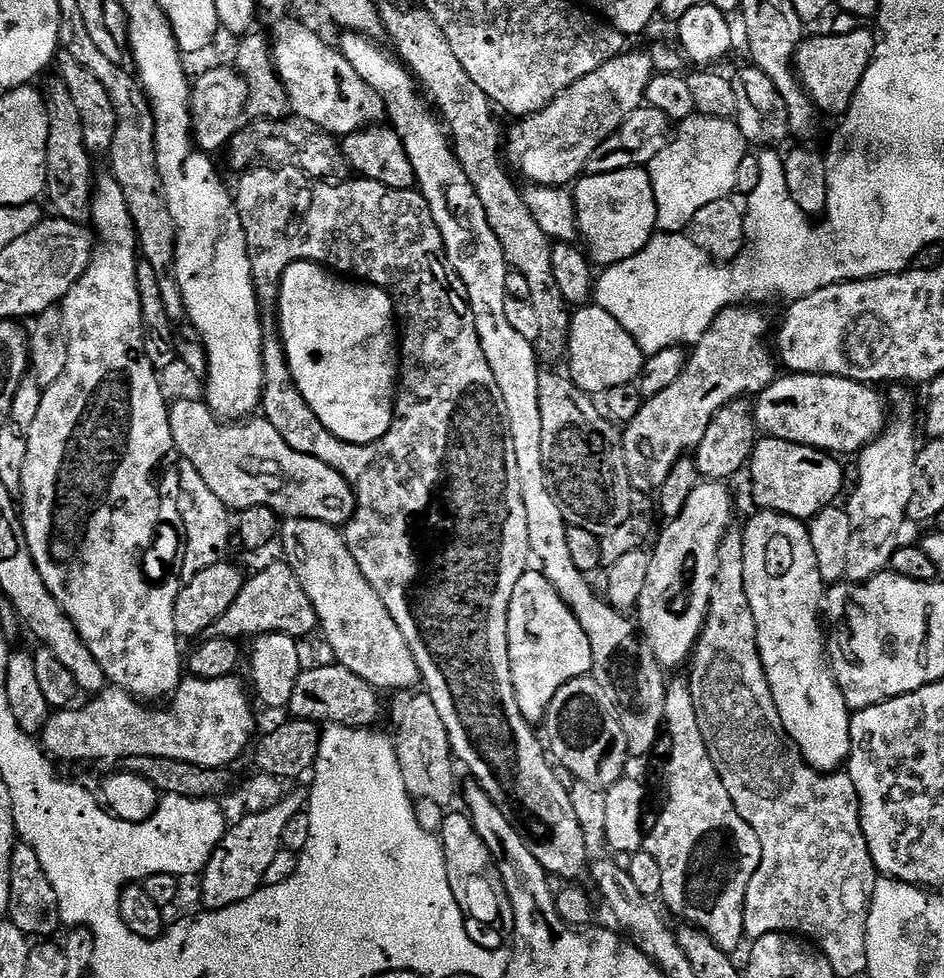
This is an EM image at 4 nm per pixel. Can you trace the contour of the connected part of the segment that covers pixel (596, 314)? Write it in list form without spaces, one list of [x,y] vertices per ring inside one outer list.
[[[599,306],[575,309],[566,351],[567,360],[570,379],[589,394],[603,394],[614,386],[631,384],[646,367],[646,353],[640,348],[640,343],[605,308]]]

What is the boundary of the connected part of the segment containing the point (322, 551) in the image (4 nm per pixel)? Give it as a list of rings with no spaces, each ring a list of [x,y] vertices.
[[[285,519],[282,536],[288,551],[287,563],[298,574],[298,582],[302,582],[302,590],[306,590],[306,598],[314,606],[319,627],[322,632],[324,628],[324,636],[338,663],[378,690],[419,685],[422,677],[414,654],[390,610],[386,610],[374,586],[366,582],[341,529],[326,522]]]

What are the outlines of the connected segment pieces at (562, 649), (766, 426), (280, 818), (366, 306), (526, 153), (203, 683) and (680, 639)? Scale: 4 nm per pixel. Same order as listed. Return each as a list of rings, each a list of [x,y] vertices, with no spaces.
[[[543,571],[525,572],[518,586],[514,586],[508,615],[508,653],[518,708],[530,722],[547,717],[552,699],[566,682],[593,671],[590,638]]]
[[[784,374],[777,378],[766,391],[759,393],[754,404],[756,425],[765,437],[773,436],[786,442],[805,444],[833,454],[841,454],[840,452],[859,454],[863,452],[867,444],[872,444],[879,436],[884,435],[890,420],[889,409],[888,412],[884,409],[884,400],[876,392],[879,391],[873,385],[859,384],[856,380],[837,376]]]
[[[289,791],[274,810],[264,810],[262,814],[244,814],[241,820],[227,829],[204,867],[200,884],[200,896],[204,899],[205,909],[231,908],[243,905],[255,892],[265,887],[266,870],[274,858],[284,848],[286,826],[298,813],[305,811],[305,793]]]
[[[306,260],[287,265],[283,272],[284,277],[280,280],[280,330],[284,334],[282,348],[286,355],[288,369],[292,372],[293,384],[302,394],[302,398],[306,398],[310,410],[314,410],[314,414],[322,422],[322,426],[326,426],[326,430],[330,430],[330,434],[334,434],[351,444],[372,444],[376,440],[381,440],[392,428],[398,395],[398,381],[402,376],[402,352],[400,356],[399,350],[396,349],[398,317],[396,315],[396,305],[393,304],[391,296],[384,289],[377,288],[371,282],[357,282],[352,278],[341,278],[329,271],[327,267]]]
[[[628,50],[623,56],[598,66],[594,74],[586,74],[586,78],[574,82],[574,86],[558,94],[558,98],[554,98],[541,112],[535,112],[534,115],[523,117],[519,121],[520,129],[513,134],[512,141],[509,144],[507,141],[506,144],[506,156],[511,167],[520,168],[521,174],[532,180],[528,182],[536,186],[568,186],[568,183],[571,185],[579,181],[580,177],[585,175],[598,149],[623,126],[630,114],[637,112],[645,103],[644,95],[653,75],[654,65],[647,51]]]
[[[233,674],[226,678],[209,680],[181,679],[180,685],[167,701],[168,708],[149,706],[120,688],[109,686],[95,698],[89,699],[92,701],[85,708],[73,706],[67,710],[53,711],[42,733],[42,747],[49,757],[57,761],[124,760],[128,762],[133,756],[153,756],[197,764],[199,768],[228,768],[247,750],[248,743],[256,732],[256,720],[252,717],[253,701],[250,699],[249,689],[248,692],[244,689],[244,684],[238,677],[239,675]]]
[[[701,482],[684,508],[668,524],[664,537],[660,540],[656,552],[652,556],[650,578],[646,582],[646,590],[638,605],[640,620],[638,628],[649,648],[656,655],[656,660],[668,670],[684,664],[697,647],[704,630],[704,621],[708,618],[708,607],[712,604],[712,595],[716,589],[716,576],[720,573],[720,559],[728,527],[732,524],[732,492],[724,482]]]

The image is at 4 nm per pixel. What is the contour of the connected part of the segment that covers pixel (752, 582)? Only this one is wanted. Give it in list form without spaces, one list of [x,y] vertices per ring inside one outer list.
[[[760,514],[756,516],[748,525],[742,529],[744,537],[744,577],[748,587],[748,597],[750,606],[754,610],[754,622],[758,626],[758,646],[760,656],[764,659],[764,669],[770,682],[770,690],[774,694],[774,702],[778,706],[778,714],[790,734],[790,738],[800,747],[800,753],[806,758],[806,762],[811,768],[818,768],[825,774],[831,774],[843,769],[849,763],[854,747],[854,733],[852,730],[853,713],[850,711],[844,691],[840,688],[839,679],[830,667],[828,668],[828,656],[824,653],[824,632],[820,629],[820,603],[823,605],[826,600],[826,581],[820,572],[820,563],[816,557],[816,551],[812,545],[812,534],[809,525],[803,520],[796,520],[792,516],[782,516],[779,514]]]

